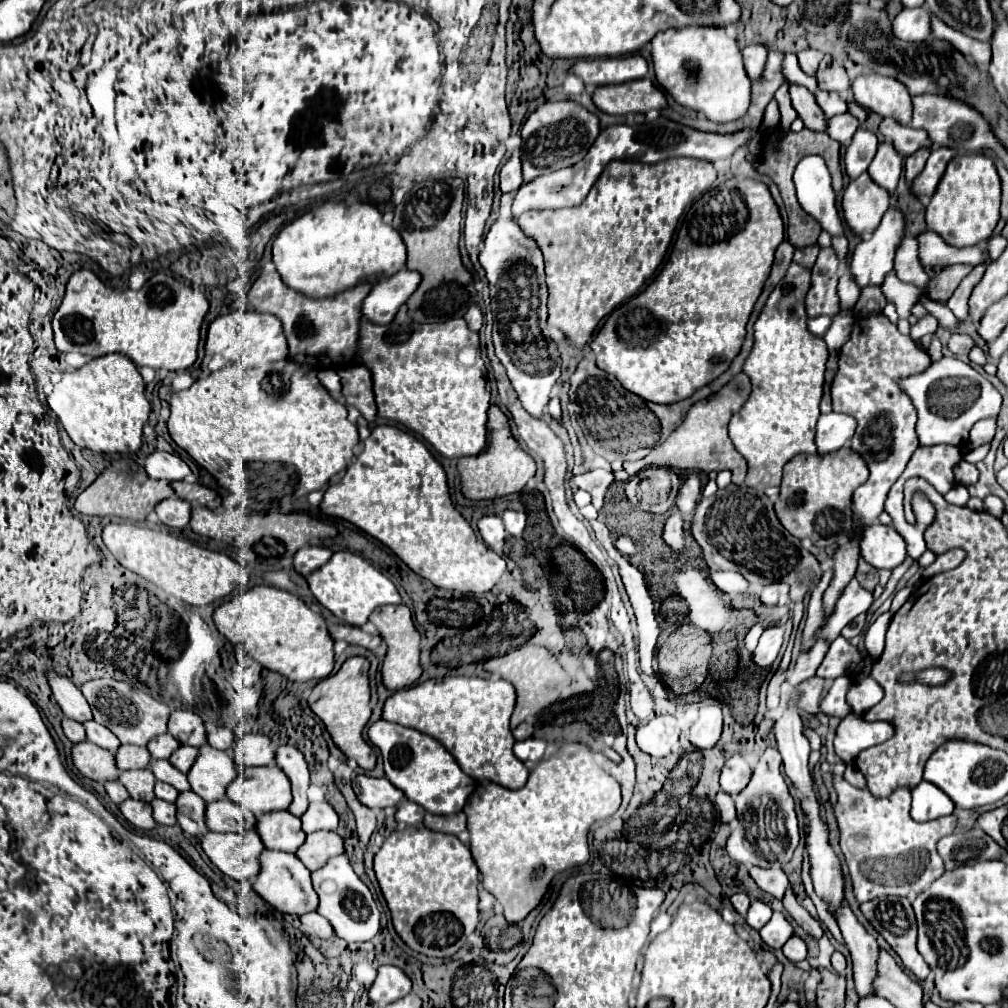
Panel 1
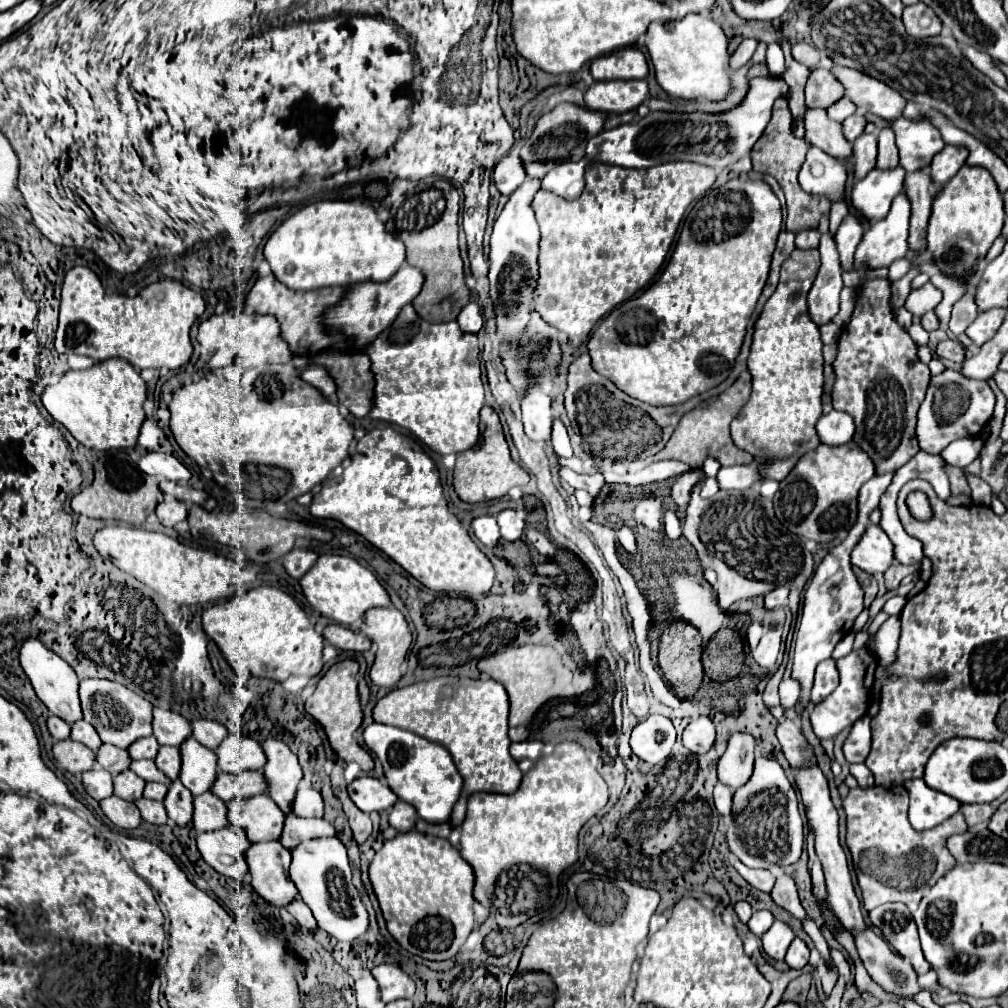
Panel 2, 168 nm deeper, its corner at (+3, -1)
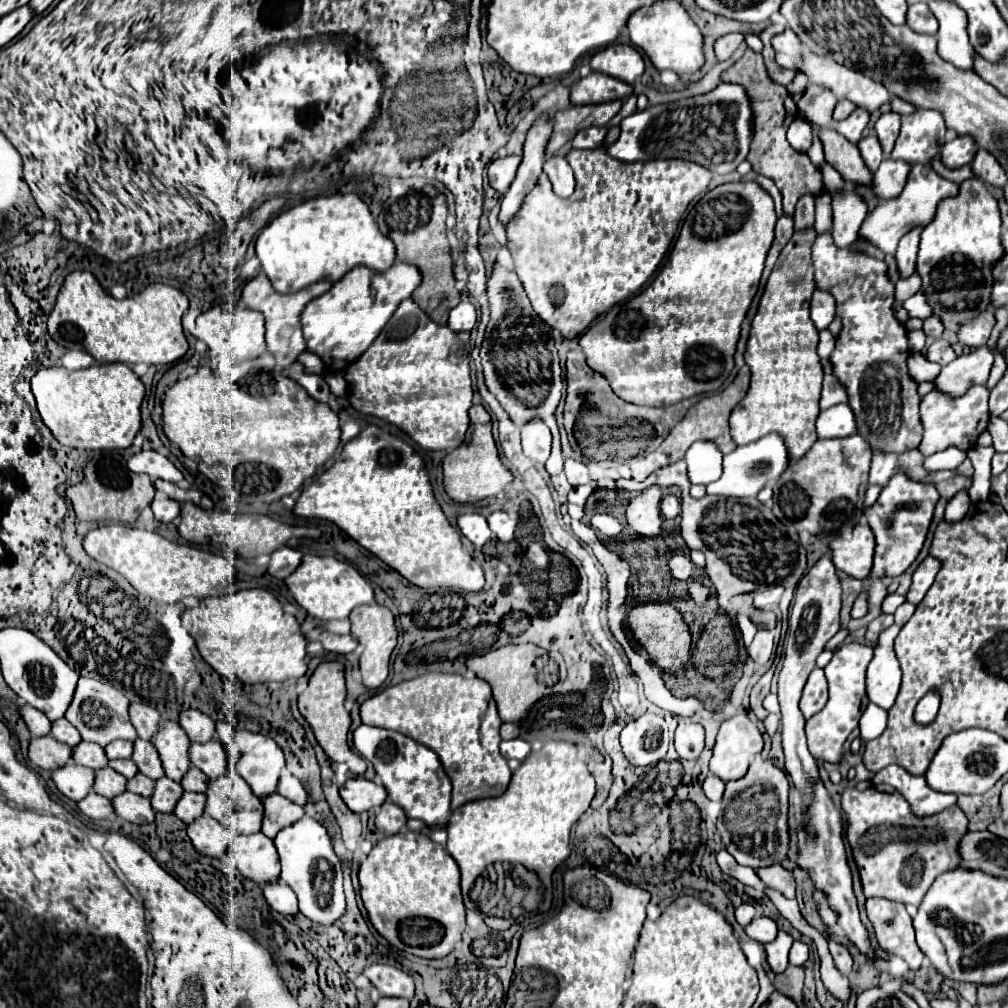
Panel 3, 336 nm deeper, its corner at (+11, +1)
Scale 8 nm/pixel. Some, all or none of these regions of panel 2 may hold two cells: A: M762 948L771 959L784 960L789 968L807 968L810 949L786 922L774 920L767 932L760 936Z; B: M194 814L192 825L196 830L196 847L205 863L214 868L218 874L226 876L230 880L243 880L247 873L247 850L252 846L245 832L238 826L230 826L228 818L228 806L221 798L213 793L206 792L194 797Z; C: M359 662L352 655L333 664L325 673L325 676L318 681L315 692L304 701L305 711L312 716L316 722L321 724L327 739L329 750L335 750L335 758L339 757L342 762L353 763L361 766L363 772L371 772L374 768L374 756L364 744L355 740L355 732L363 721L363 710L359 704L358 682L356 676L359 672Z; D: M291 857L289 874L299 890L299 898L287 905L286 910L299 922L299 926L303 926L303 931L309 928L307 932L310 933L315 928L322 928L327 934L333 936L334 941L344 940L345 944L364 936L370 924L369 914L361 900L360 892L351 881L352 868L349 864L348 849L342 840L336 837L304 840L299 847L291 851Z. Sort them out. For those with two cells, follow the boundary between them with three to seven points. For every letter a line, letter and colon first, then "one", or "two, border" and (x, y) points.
A: two, border (795, 936), (784, 953), (784, 959)
B: two, border (229, 826), (202, 831), (197, 834)
C: one
D: two, border (299, 897), (310, 909), (318, 927)

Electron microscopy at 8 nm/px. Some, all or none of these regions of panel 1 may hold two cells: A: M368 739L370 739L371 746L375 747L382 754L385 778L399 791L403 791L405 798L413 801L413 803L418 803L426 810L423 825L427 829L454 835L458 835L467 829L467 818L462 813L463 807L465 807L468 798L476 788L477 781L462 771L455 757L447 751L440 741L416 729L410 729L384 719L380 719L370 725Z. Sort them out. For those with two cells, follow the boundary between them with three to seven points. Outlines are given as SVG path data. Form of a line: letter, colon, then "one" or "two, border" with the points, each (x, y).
A: two, border (426, 812), (433, 814), (461, 813)

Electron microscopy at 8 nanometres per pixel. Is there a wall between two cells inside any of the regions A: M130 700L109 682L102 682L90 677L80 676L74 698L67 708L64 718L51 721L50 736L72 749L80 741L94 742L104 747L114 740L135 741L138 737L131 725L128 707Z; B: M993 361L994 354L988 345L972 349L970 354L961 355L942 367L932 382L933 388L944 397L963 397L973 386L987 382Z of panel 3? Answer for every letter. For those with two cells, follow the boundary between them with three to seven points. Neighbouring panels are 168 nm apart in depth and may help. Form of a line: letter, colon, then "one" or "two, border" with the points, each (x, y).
A: two, border (64, 718), (75, 728), (81, 740)
B: one

